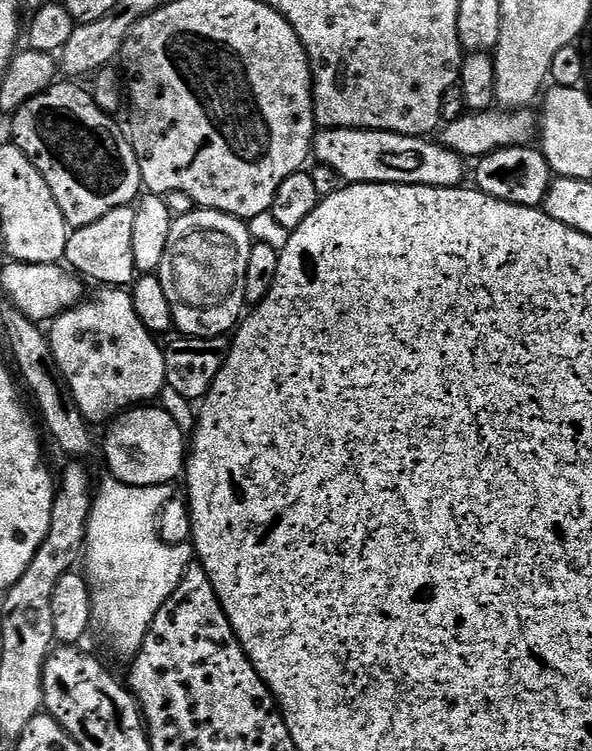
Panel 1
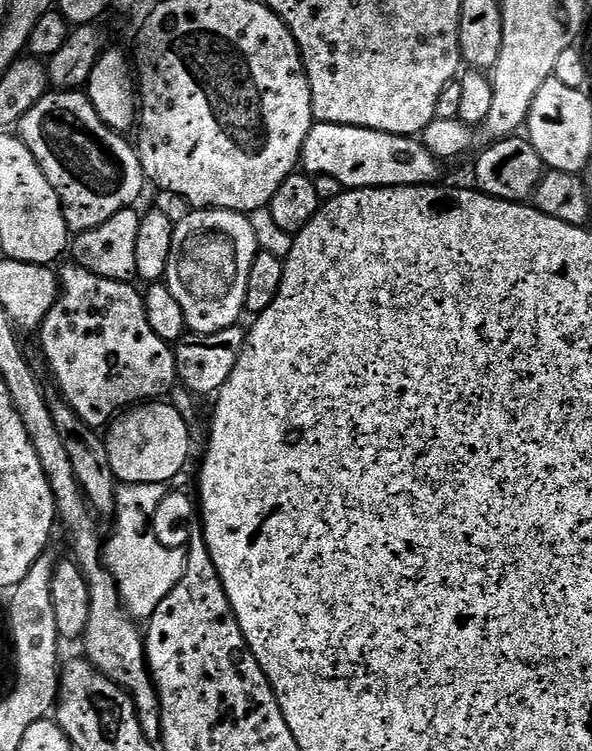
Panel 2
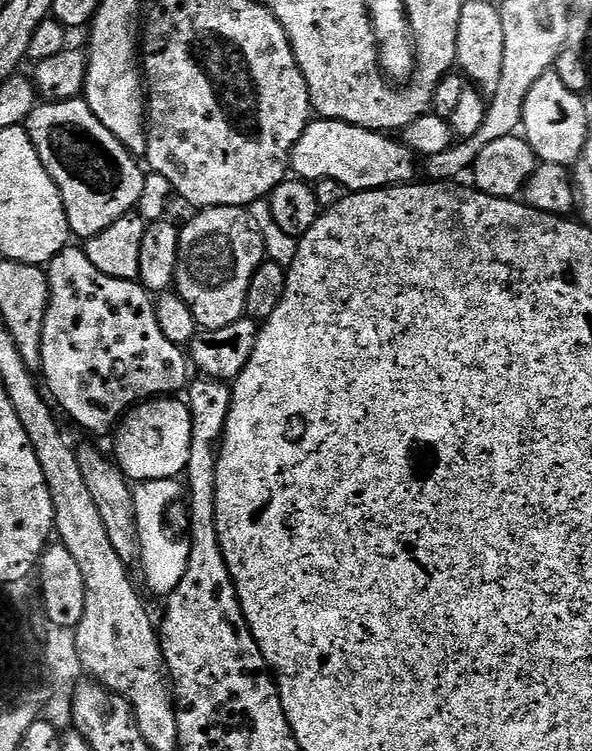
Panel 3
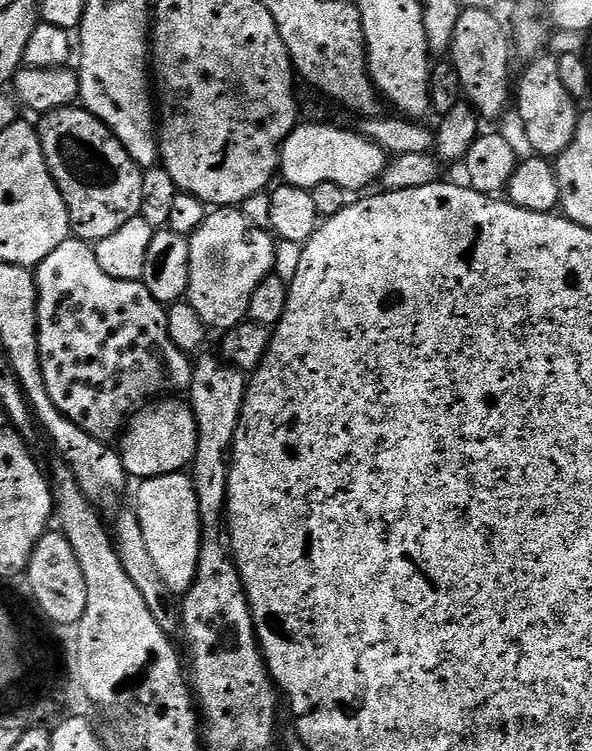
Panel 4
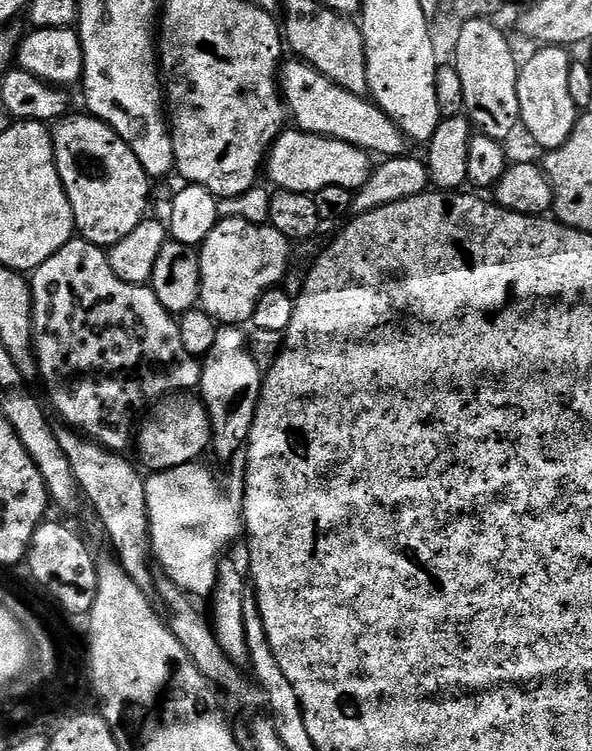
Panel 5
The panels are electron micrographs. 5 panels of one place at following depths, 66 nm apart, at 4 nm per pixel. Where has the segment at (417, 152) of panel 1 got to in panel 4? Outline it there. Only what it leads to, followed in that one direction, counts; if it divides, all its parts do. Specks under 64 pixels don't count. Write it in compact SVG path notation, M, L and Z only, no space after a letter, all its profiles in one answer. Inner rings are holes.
M297 123L296 129L280 146L278 172L281 177L284 175L283 183L310 190L322 182L335 182L338 186L346 186L346 190L359 193L360 188L368 188L383 177L390 157L374 141L367 140L353 129L351 132L332 124L304 123Z

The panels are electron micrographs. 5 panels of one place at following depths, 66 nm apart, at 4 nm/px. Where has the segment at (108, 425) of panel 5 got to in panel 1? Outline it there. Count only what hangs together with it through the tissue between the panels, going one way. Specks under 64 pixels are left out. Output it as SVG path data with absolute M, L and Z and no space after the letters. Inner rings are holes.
M100 286L95 290L97 292L93 300L85 299L51 321L47 333L54 358L58 358L58 370L62 370L70 386L70 394L74 394L74 402L78 402L78 410L82 410L89 424L104 426L130 408L155 401L168 379L164 348L156 341L159 339L154 333L142 326L142 318L138 318L138 310L134 310L131 291L127 287L111 286Z

